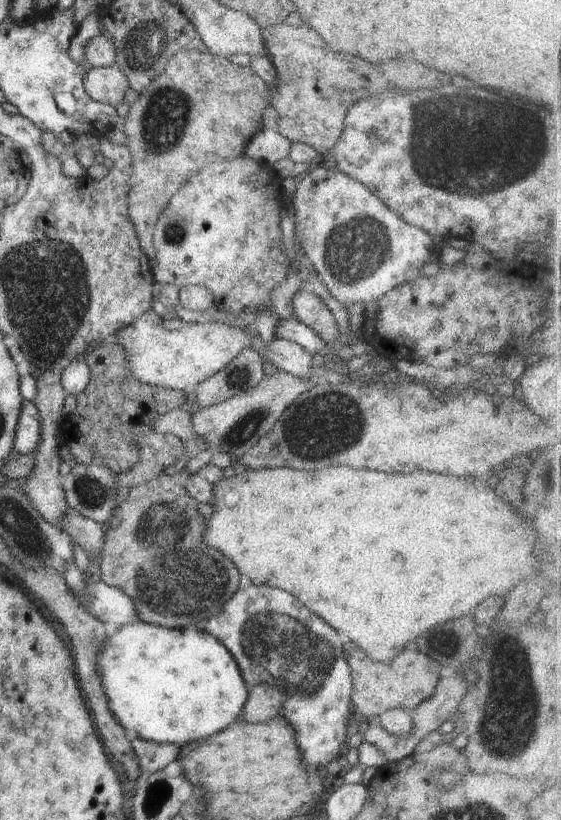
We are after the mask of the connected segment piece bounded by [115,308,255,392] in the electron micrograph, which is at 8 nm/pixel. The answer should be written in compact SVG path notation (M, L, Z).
M153 308L148 309L115 335L117 344L124 349L125 359L134 378L147 385L185 392L192 392L201 382L234 362L242 350L253 347L255 337L252 328L235 327L228 323L186 323L181 329L167 331L164 320Z

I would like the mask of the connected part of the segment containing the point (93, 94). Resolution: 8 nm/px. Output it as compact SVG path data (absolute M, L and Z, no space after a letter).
M88 67L83 76L83 85L90 98L116 108L124 102L129 82L116 67Z

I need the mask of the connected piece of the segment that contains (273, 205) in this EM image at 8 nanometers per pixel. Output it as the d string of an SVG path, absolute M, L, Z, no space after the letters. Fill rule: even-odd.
M245 154L242 157L215 162L204 166L198 174L195 174L183 187L171 196L167 207L160 213L153 230L153 245L156 251L157 265L151 269L155 283L168 283L176 289L186 285L202 285L213 294L214 307L238 315L247 324L254 324L257 312L260 309L271 310L271 290L281 285L288 274L290 264L283 254L282 238L280 236L280 200L272 198L268 194L270 180L266 180L266 170L270 168L268 163L257 163L248 159Z

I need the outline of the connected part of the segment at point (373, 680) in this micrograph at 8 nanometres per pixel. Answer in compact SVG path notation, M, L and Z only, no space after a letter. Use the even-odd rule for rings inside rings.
M355 642L343 644L343 655L350 667L353 682L351 701L360 721L375 719L384 711L395 708L411 712L416 705L431 697L445 673L441 664L414 645L404 649L387 663L372 660Z

